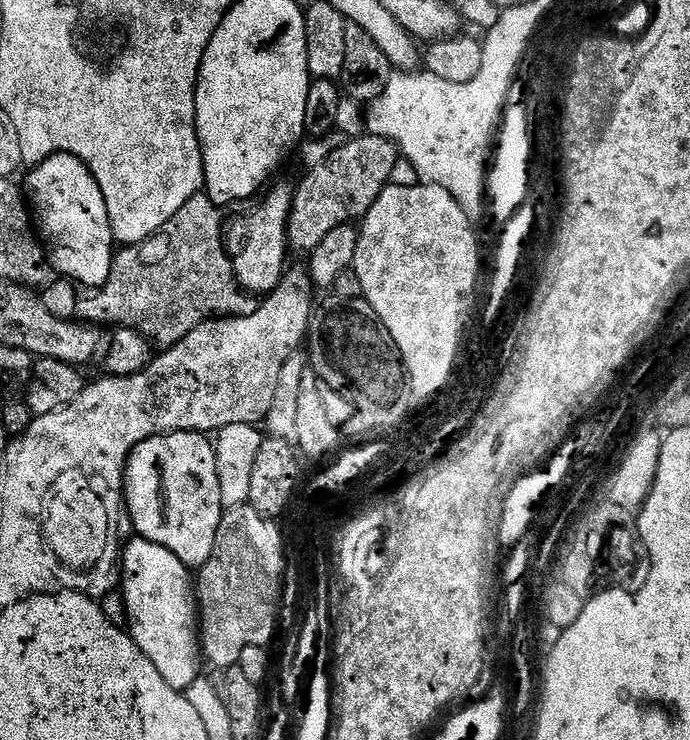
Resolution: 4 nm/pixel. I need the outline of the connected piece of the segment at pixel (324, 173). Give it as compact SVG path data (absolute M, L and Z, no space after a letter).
M365 134L343 142L345 144L341 148L334 149L321 164L309 170L300 185L295 185L288 222L288 246L293 253L311 254L318 242L330 234L330 230L363 221L370 206L374 206L382 190L389 187L393 179L391 176L396 172L398 149L392 140L385 136Z

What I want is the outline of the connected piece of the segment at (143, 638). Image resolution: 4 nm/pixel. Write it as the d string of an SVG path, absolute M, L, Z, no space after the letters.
M132 538L122 552L122 595L128 607L130 635L158 666L158 674L181 690L201 679L202 649L194 576L166 546Z

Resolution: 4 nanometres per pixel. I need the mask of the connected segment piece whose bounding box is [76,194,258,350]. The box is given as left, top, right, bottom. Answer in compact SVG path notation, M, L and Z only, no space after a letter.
M207 194L191 196L186 206L182 206L182 210L178 210L178 214L174 214L160 232L155 232L141 244L121 247L115 253L108 281L93 291L89 300L87 297L78 302L76 320L93 326L112 324L116 328L132 328L152 341L157 349L163 350L186 338L186 334L194 331L204 320L255 312L257 301L246 294L236 280L232 257L226 247L226 224L224 226L224 216L220 212L223 212L221 205L214 203Z

